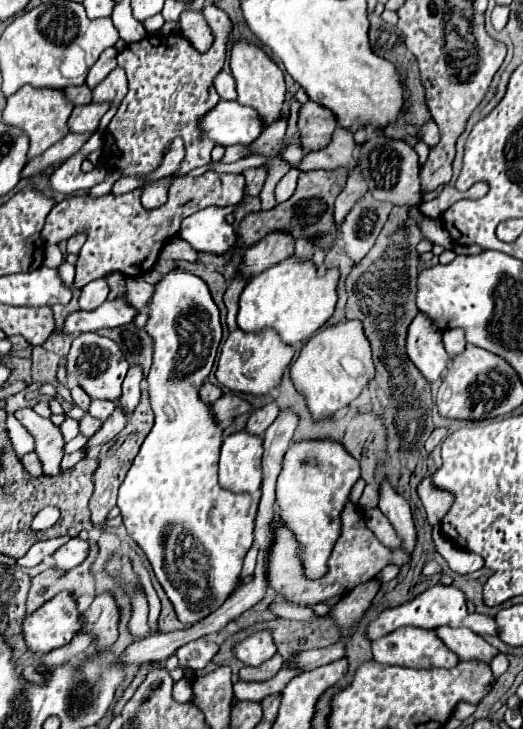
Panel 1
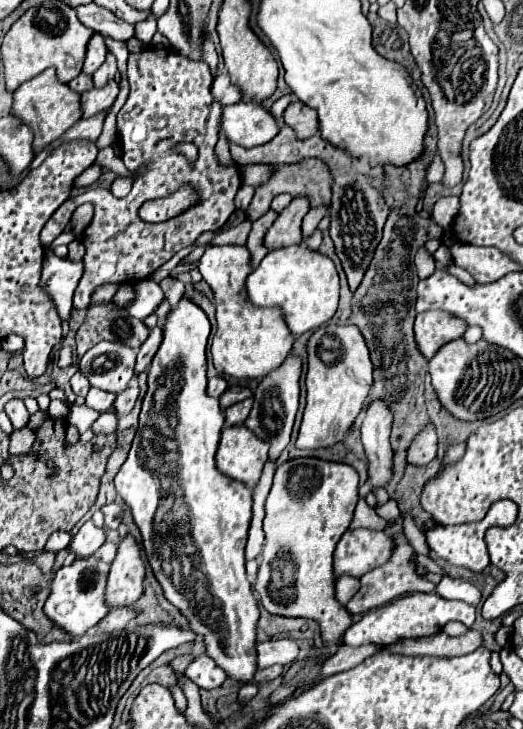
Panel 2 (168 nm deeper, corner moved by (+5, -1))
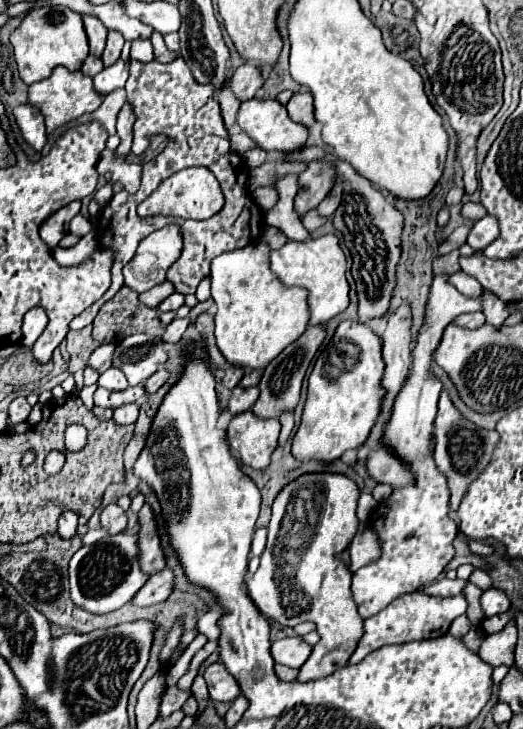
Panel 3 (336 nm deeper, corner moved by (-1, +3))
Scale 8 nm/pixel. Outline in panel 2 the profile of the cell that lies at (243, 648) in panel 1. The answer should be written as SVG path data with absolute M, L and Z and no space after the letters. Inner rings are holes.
M273 638L263 644L257 644L257 666L269 668L273 664L293 664L299 654L299 646L289 638Z

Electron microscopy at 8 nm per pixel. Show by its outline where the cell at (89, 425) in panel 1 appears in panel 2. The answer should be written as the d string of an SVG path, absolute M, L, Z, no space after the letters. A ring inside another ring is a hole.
M105 412L99 416L99 420L95 420L95 424L91 428L97 434L109 434L109 432L117 430L117 422L119 422L119 418L113 412Z

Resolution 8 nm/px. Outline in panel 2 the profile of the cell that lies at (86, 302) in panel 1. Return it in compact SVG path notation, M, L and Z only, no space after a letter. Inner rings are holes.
M105 284L105 286L99 286L99 288L95 290L91 302L95 304L95 302L109 302L109 300L113 300L113 296L117 294L117 288L119 288L119 284Z

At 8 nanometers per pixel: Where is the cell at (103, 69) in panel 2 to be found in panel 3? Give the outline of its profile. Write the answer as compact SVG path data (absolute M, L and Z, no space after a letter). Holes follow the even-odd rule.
M109 32L107 46L105 46L105 52L101 56L103 64L105 66L115 64L119 60L119 56L121 56L121 50L123 50L123 36L121 34L115 34L115 32Z

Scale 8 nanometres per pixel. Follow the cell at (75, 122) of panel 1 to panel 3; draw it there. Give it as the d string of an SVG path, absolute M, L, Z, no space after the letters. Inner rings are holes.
M119 60L119 62L115 62L113 66L103 68L103 70L93 78L93 86L95 86L95 90L99 90L101 96L107 96L109 92L113 92L113 90L117 90L117 88L123 88L125 82L127 82L127 76L129 76L129 72L127 72L127 68L125 68L125 62Z

